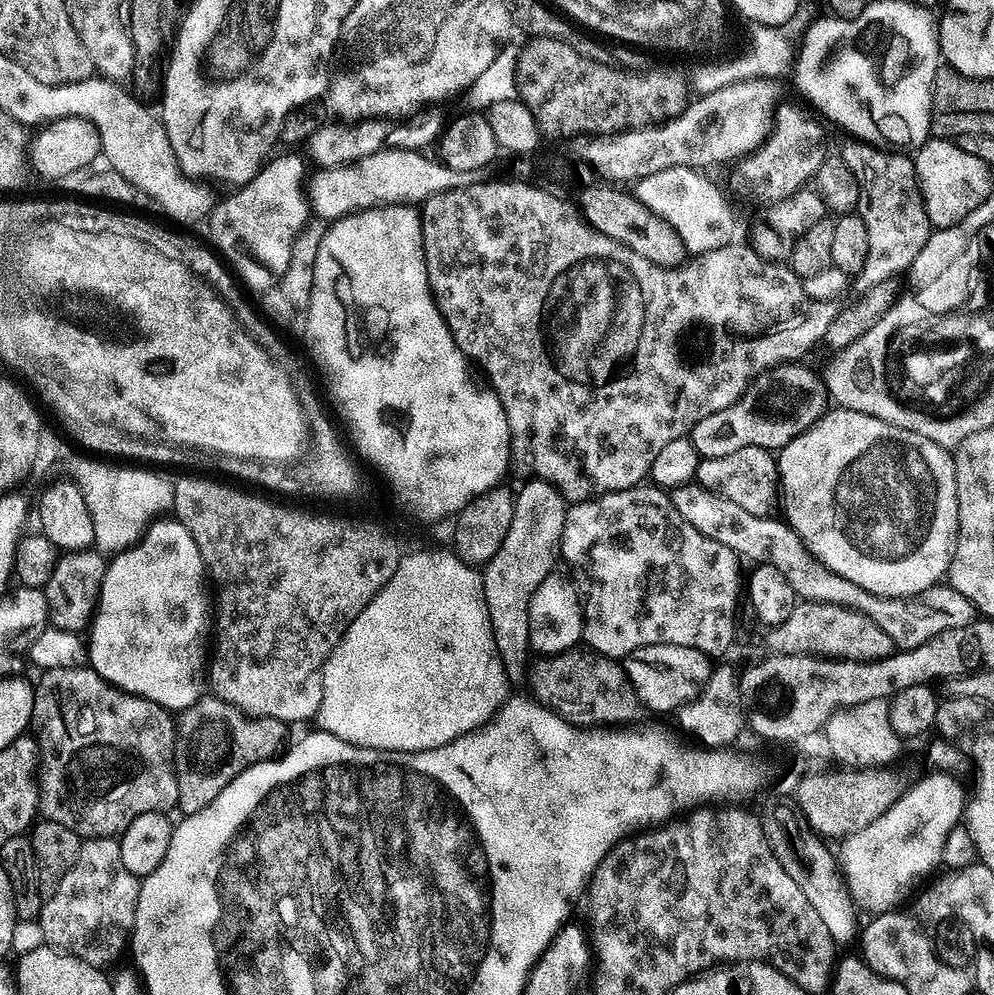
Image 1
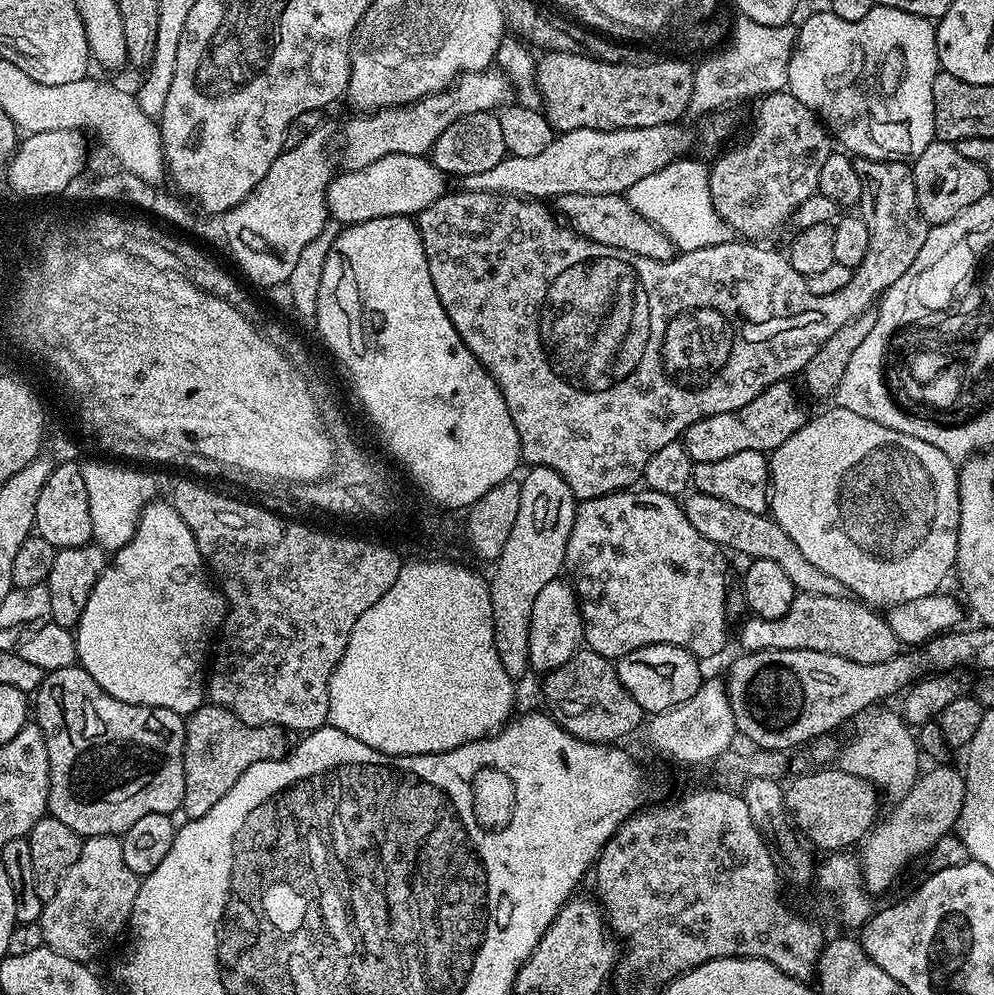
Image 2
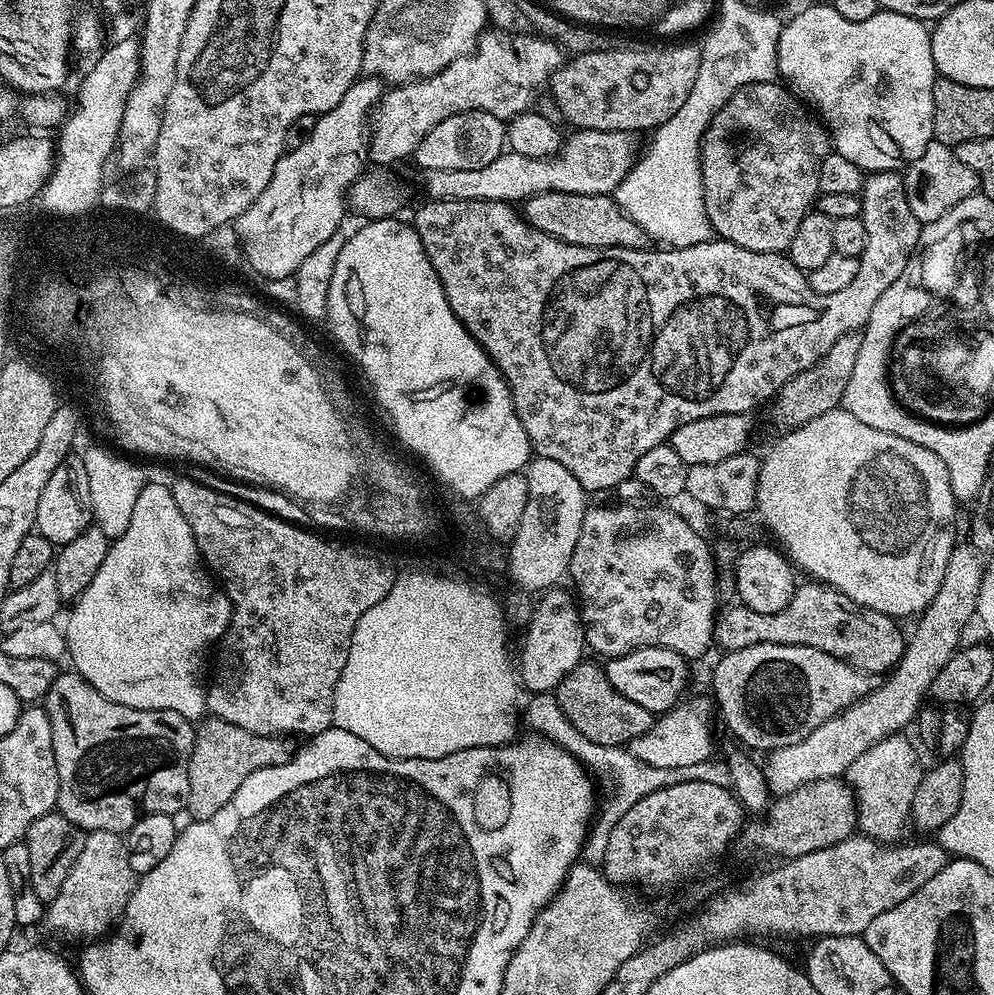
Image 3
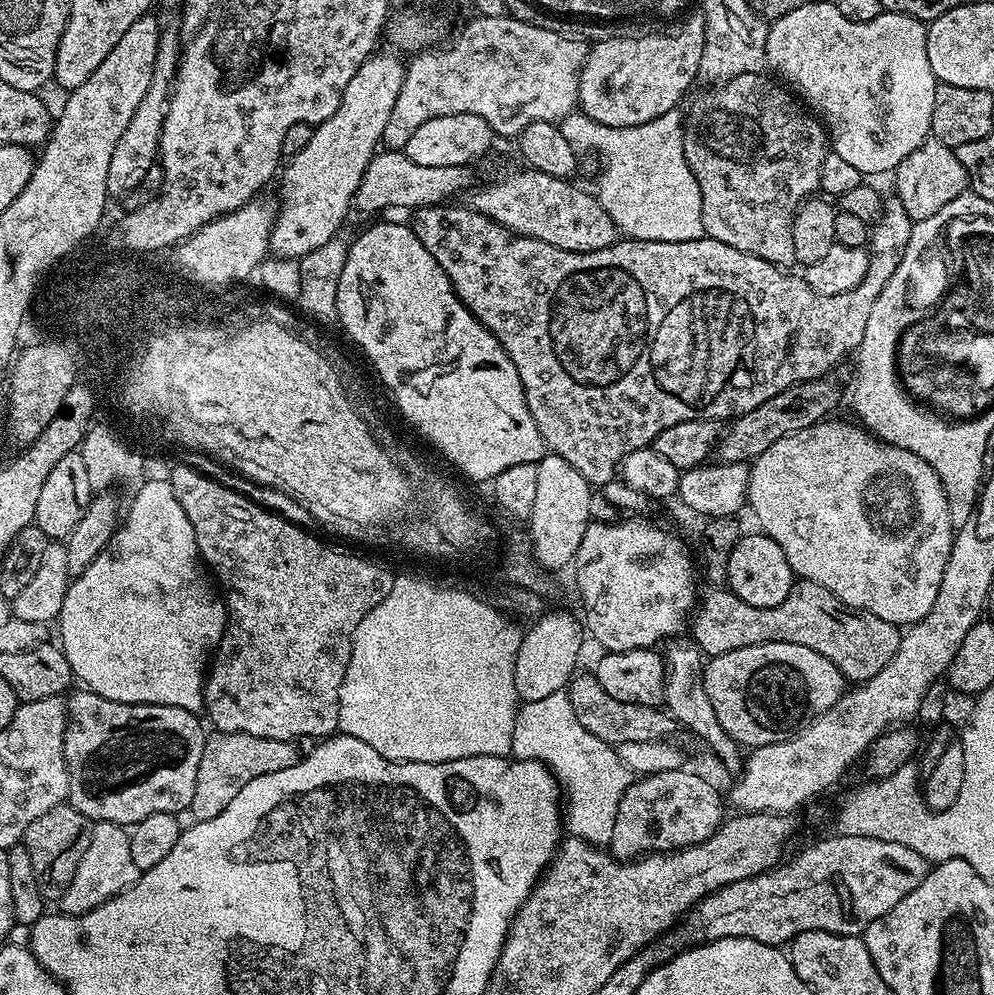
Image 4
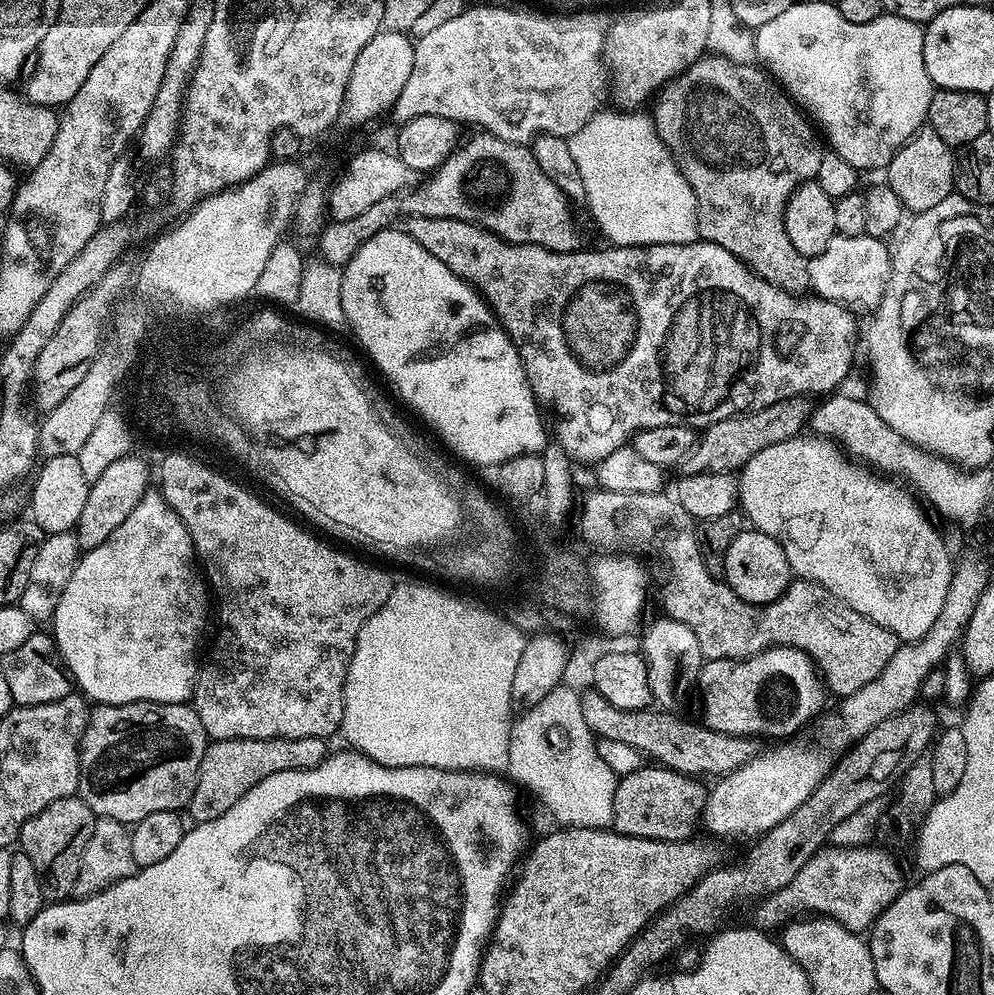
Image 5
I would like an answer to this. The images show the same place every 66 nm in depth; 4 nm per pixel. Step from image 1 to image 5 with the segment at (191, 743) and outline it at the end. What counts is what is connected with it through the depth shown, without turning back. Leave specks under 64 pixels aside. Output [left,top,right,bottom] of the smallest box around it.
[186,738,329,824]

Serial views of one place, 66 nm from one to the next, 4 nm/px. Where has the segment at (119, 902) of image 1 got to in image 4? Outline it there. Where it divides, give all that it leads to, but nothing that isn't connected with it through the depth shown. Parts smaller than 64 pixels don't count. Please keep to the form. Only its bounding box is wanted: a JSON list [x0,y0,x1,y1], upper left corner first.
[58,821,142,916]

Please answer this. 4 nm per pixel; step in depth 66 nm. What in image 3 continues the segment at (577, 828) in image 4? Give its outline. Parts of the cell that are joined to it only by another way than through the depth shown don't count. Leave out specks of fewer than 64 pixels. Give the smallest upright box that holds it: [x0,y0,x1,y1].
[522,693,731,862]

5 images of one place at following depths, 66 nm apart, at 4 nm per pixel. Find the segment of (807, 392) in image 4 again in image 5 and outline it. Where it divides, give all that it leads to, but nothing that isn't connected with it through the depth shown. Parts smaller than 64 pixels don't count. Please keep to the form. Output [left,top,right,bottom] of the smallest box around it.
[683,396,814,476]

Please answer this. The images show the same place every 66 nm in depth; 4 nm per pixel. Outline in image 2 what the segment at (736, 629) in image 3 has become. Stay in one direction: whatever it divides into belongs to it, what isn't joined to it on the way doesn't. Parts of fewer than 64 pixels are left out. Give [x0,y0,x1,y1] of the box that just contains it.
[740,592,901,662]

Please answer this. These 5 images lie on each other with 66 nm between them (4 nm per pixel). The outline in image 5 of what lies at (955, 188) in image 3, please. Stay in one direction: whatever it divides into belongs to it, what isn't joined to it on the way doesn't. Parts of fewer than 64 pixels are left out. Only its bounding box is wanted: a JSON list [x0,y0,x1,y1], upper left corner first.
[886,126,957,214]

